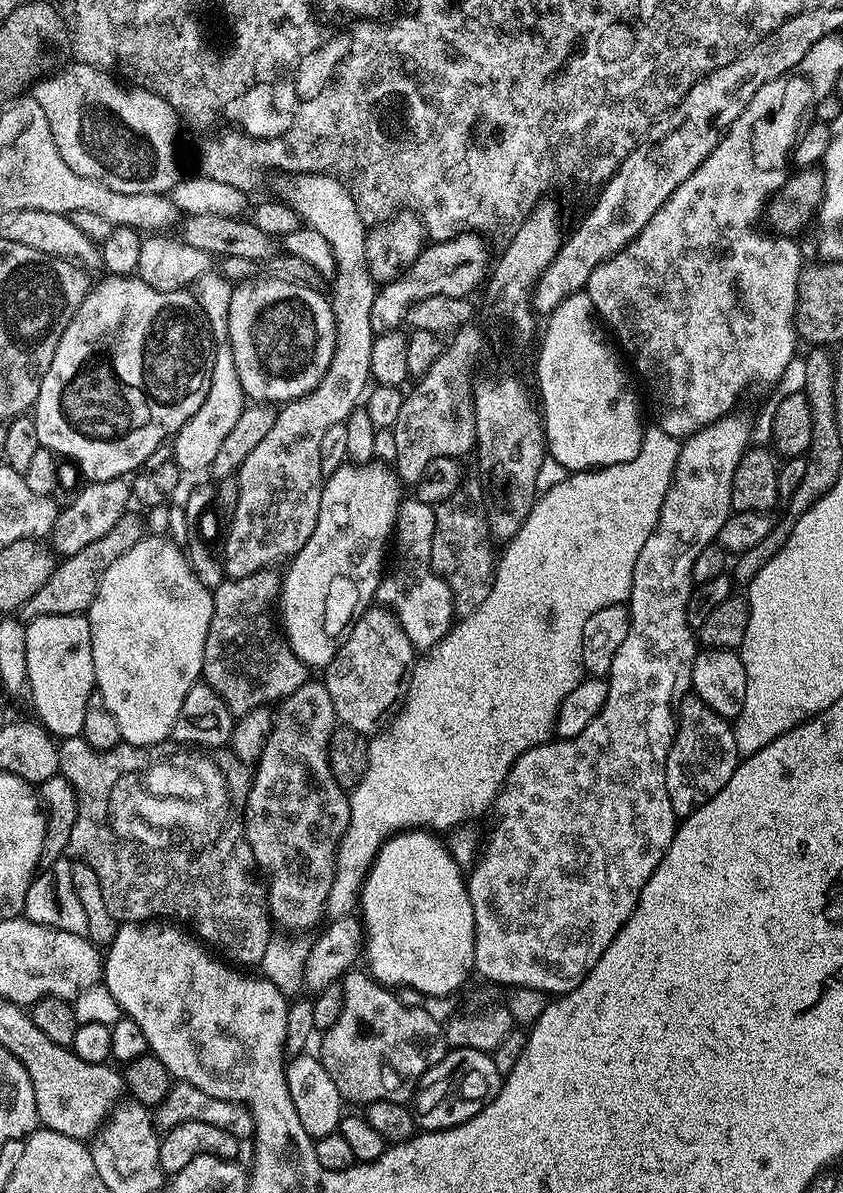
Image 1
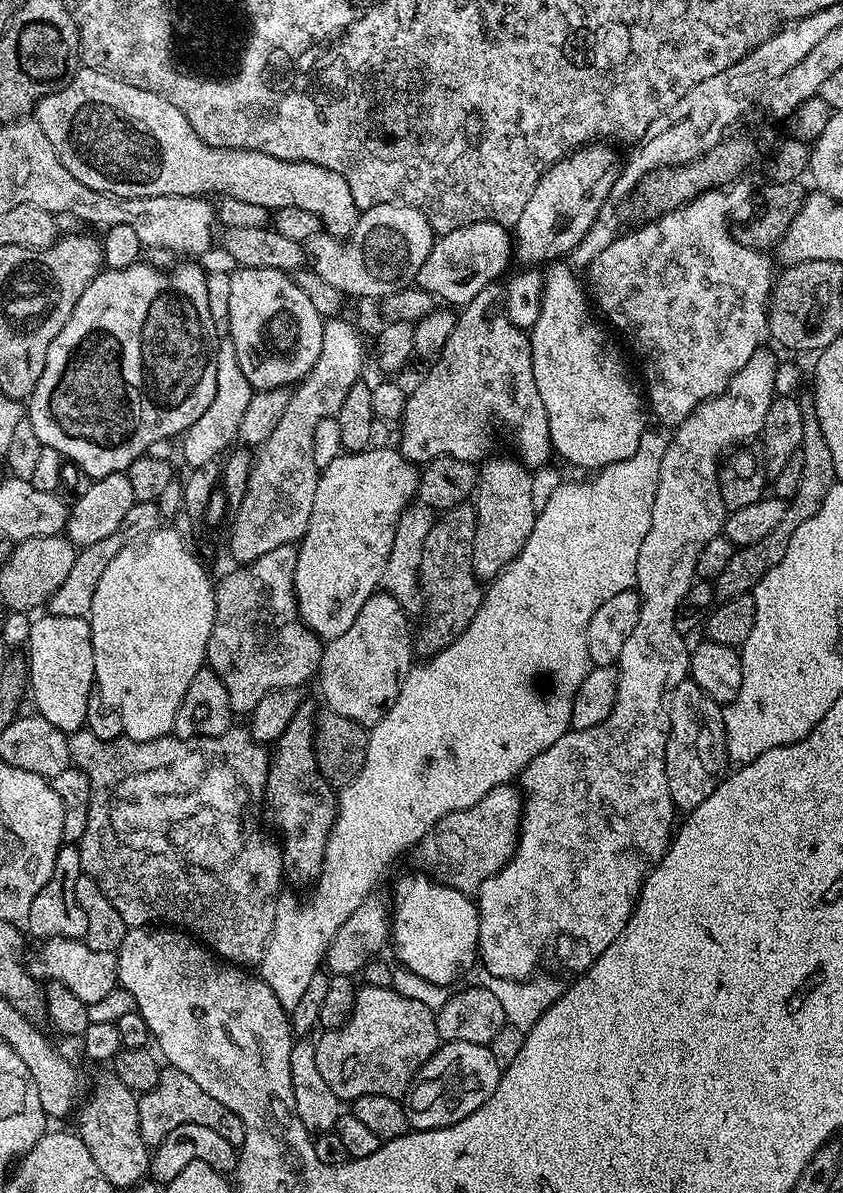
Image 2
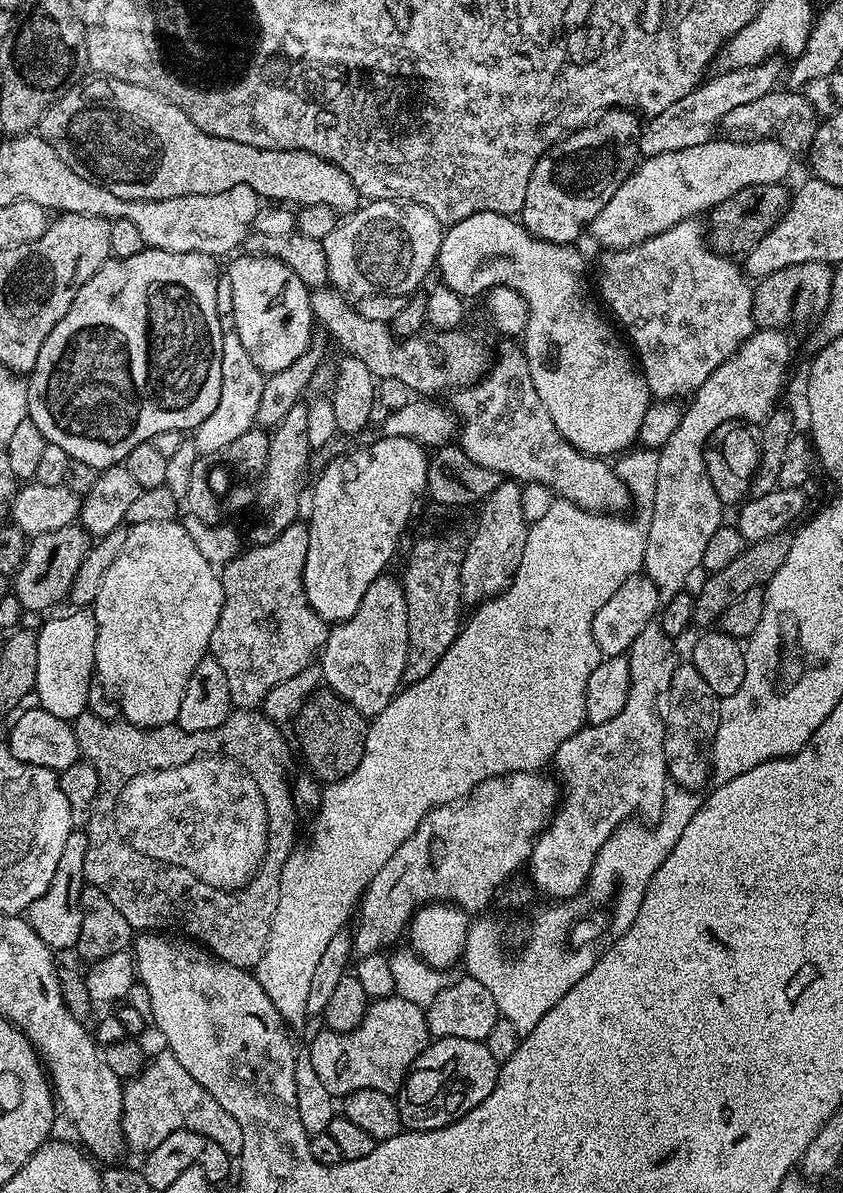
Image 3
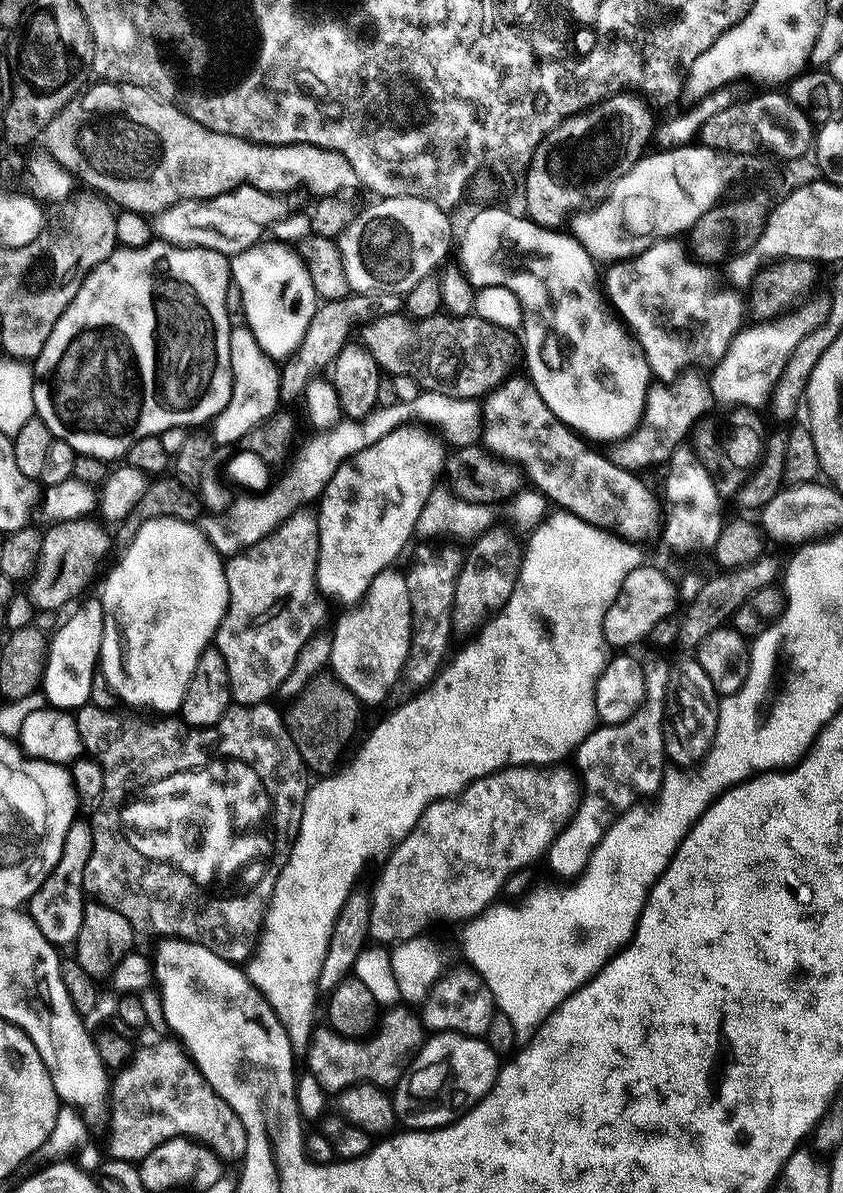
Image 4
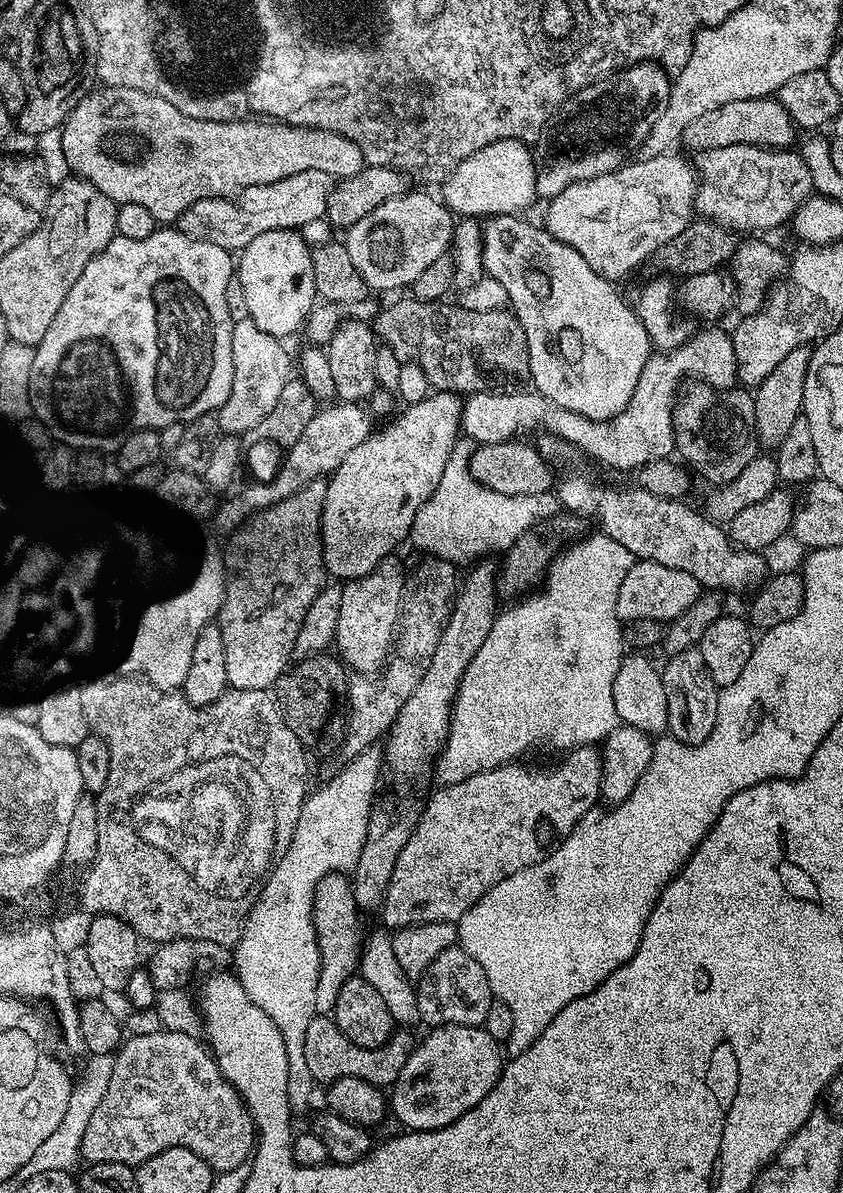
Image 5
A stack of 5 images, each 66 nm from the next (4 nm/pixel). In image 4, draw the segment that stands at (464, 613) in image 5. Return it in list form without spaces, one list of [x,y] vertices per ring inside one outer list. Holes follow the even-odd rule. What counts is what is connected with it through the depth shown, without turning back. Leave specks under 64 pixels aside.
[[[489,530],[481,533],[479,537],[471,541],[470,547],[464,552],[464,564],[460,567],[460,573],[454,586],[454,602],[452,603],[452,631],[458,637],[471,637],[484,627],[491,616],[502,610],[514,590],[516,580],[520,577],[520,562],[522,559],[522,544],[515,540],[508,532],[496,532]]]

